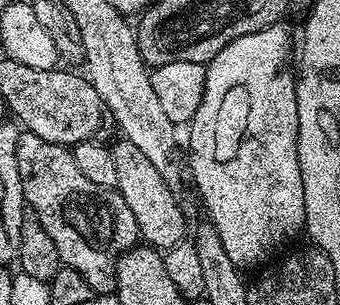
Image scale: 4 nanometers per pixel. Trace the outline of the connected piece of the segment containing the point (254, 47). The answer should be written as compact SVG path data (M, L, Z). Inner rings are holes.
M284 22L272 23L267 29L259 29L255 33L247 33L247 37L239 37L231 41L205 67L205 92L203 101L188 124L189 151L187 147L187 167L193 170L193 183L201 194L201 203L205 206L208 222L219 233L219 241L223 241L223 250L237 267L248 269L265 263L288 239L305 231L305 202L303 201L303 177L299 169L297 156L297 138L299 137L299 113L297 112L297 80L295 67L289 64L289 31Z

